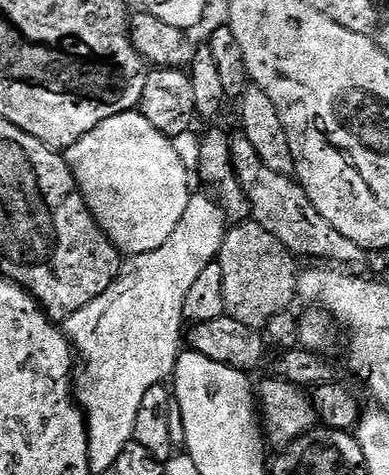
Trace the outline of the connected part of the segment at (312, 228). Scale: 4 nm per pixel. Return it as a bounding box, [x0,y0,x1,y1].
[231,135,365,267]

